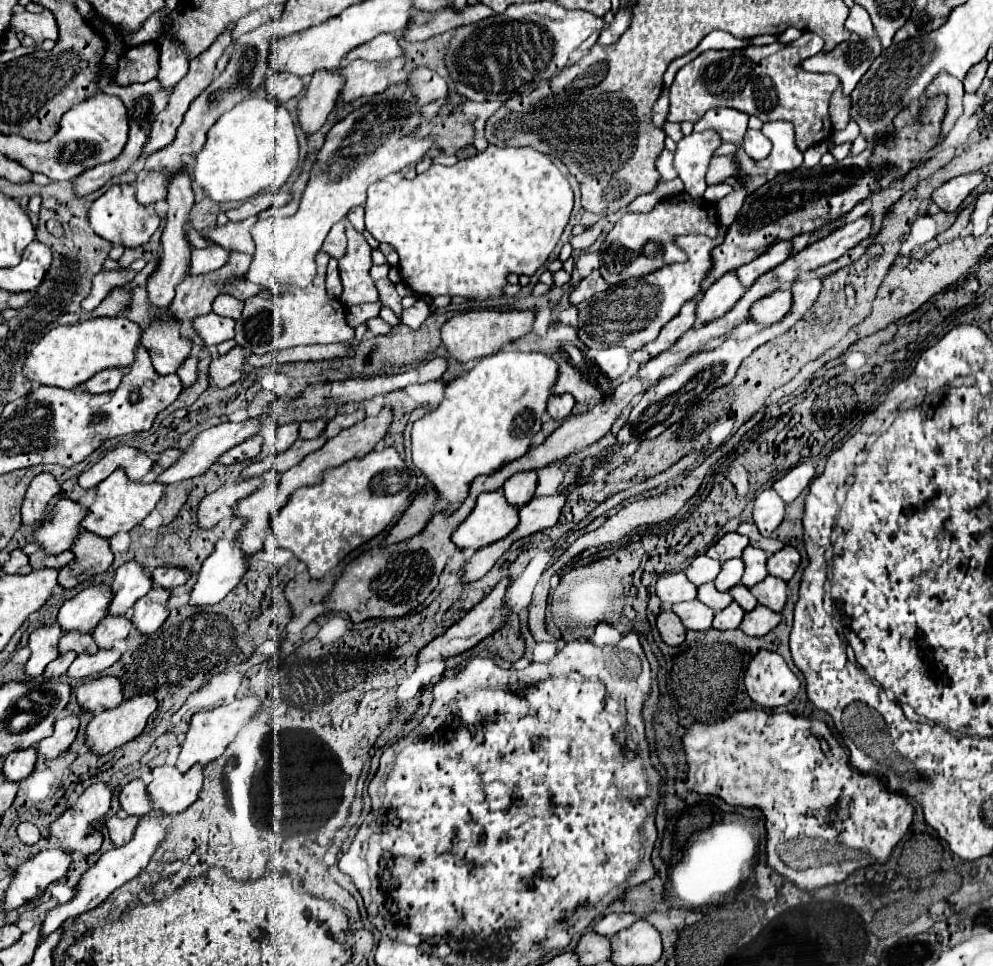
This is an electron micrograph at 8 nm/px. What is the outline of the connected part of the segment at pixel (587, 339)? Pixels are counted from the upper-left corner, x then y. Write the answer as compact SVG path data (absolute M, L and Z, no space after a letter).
M720 232L716 238L680 236L676 238L676 246L688 254L686 262L668 264L644 278L630 278L618 286L610 286L608 290L594 294L586 304L580 306L580 340L590 348L598 348L600 344L622 344L628 348L628 352L634 352L656 340L662 326L676 318L684 302L700 294L702 282L712 270L712 250L724 242L724 236L724 232Z

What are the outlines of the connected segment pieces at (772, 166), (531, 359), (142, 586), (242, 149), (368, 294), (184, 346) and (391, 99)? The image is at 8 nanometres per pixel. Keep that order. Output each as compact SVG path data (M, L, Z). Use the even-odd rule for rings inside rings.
M768 122L762 126L762 132L772 140L774 148L758 166L774 172L792 172L802 166L802 152L796 146L794 126L790 122Z
M494 352L480 358L464 376L450 380L442 404L414 422L412 460L448 502L446 510L462 502L476 476L492 474L528 452L532 436L542 426L556 378L556 362L540 352Z
M136 562L120 566L110 584L112 602L106 608L108 616L126 616L126 612L152 588L150 576L144 574L144 568Z
M248 98L236 104L230 112L224 112L220 120L208 130L208 140L204 148L196 154L196 166L192 178L204 188L204 192L214 202L246 200L256 196L262 190L272 190L272 192L280 190L280 186L296 170L298 160L300 160L298 136L296 136L296 124L292 122L290 110L286 110L282 104L276 104L270 98Z
M346 220L346 236L348 236L348 250L344 258L338 260L340 278L344 292L340 300L352 308L358 304L374 304L378 302L378 290L374 282L368 276L368 270L372 266L370 252L366 238L354 230L354 226Z
M154 320L142 332L142 346L152 354L152 364L158 374L176 374L182 362L190 356L192 342L180 334L180 324L172 320Z
M404 80L374 94L366 104L332 126L318 152L318 160L312 166L298 212L280 218L278 224L274 224L274 216L254 224L252 238L256 242L256 254L244 276L246 280L274 294L284 292L288 286L308 286L312 282L316 276L316 254L322 248L328 230L344 220L354 206L366 202L366 190L372 182L416 164L432 148L434 136L420 138L416 132L402 134L404 122L412 114L412 104L416 104L416 96L412 84Z

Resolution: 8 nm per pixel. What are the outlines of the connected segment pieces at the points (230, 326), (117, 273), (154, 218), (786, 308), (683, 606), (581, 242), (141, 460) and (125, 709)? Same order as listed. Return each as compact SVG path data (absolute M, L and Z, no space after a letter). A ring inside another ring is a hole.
M214 312L192 320L192 326L202 336L206 346L216 346L234 338L234 320L218 316Z
M120 268L120 270L110 270L110 272L104 270L104 272L96 274L92 280L92 294L82 302L82 308L86 312L92 312L108 296L108 292L112 288L122 286L126 282L132 282L134 276L136 276L136 272L130 268Z
M114 184L104 192L98 200L90 206L90 226L92 230L106 238L112 244L124 244L124 246L140 246L150 240L150 236L156 232L160 224L158 214L152 206L140 206L134 198L134 186L132 184Z
M776 290L770 296L760 298L752 306L752 320L758 324L774 324L780 322L792 310L792 292L790 290Z
M700 600L674 604L672 610L680 616L684 626L690 628L690 630L708 630L708 628L712 628L714 610L710 606L704 606Z
M604 218L597 223L595 223L592 227L586 229L583 233L572 236L569 240L571 246L574 249L586 249L592 246L597 238L600 236L601 232L608 225L608 218Z
M122 446L122 448L106 452L102 460L98 460L90 470L80 474L78 482L82 488L94 488L104 478L108 478L118 466L124 466L126 474L132 480L142 480L152 470L154 464L156 464L156 458L150 456L148 452L142 452L132 446Z
M146 694L96 714L86 728L86 744L90 744L90 752L104 756L140 736L156 706L156 698Z

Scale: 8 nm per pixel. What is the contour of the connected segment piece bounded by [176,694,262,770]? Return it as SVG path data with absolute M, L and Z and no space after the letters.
M250 694L250 696L238 698L230 704L224 704L224 706L212 708L212 710L196 712L192 716L190 730L186 732L186 740L182 742L182 750L180 750L180 756L176 760L176 768L188 770L194 764L208 764L208 762L220 758L226 752L228 744L238 736L244 722L250 722L260 710L262 710L262 698L256 694Z

